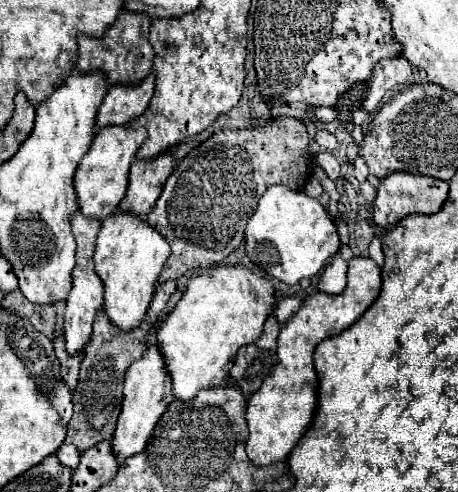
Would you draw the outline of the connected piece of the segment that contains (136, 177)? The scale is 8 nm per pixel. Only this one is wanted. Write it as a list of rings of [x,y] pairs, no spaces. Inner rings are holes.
[[[172,150],[168,154],[156,156],[148,162],[134,160],[130,168],[130,184],[126,190],[126,196],[122,198],[118,210],[120,212],[132,212],[140,218],[144,218],[156,204],[168,176],[172,174],[174,158]]]

